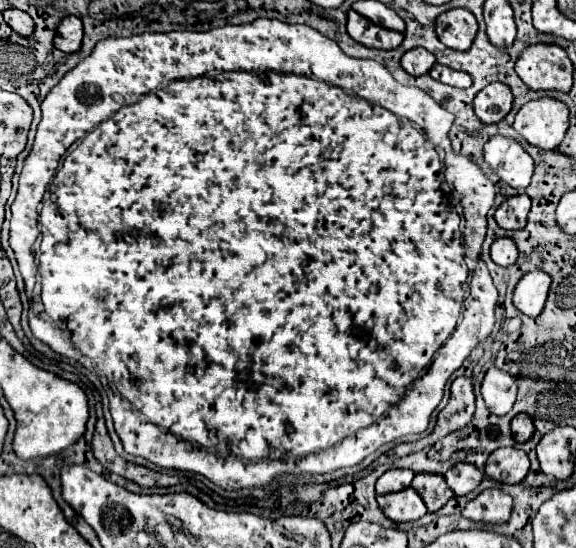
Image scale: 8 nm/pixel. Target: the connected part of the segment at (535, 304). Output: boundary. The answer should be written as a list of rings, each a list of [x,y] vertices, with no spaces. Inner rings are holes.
[[[542,270],[524,274],[514,290],[514,306],[526,316],[538,316],[544,308],[550,282],[552,278]]]

